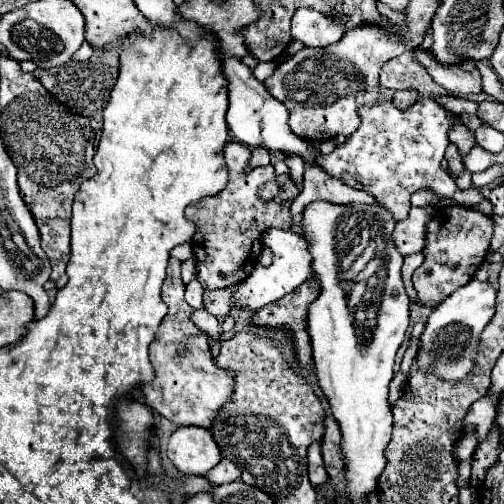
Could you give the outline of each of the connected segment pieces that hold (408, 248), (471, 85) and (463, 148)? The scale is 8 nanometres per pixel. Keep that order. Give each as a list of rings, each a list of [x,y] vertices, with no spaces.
[[[412,206],[407,218],[397,222],[393,230],[393,240],[397,250],[407,256],[413,252],[421,252],[425,246],[426,224],[435,215],[436,209],[432,206],[425,208]]]
[[[419,46],[413,48],[413,58],[427,68],[433,82],[439,84],[441,88],[455,92],[459,96],[481,92],[481,74],[471,60],[465,60],[465,62],[453,64],[453,66],[445,66],[433,58],[431,50],[425,50]]]
[[[457,122],[453,126],[453,130],[449,132],[449,140],[457,146],[461,158],[465,158],[469,154],[469,150],[475,146],[475,138],[473,138],[473,132],[469,128],[465,128],[461,122]]]

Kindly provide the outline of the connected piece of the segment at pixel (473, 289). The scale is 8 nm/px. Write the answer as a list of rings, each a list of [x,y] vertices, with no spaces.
[[[475,278],[449,294],[437,308],[433,308],[431,316],[427,318],[415,358],[417,366],[443,382],[465,380],[475,366],[473,360],[479,350],[481,332],[495,314],[495,298],[497,290],[489,282],[479,282]]]

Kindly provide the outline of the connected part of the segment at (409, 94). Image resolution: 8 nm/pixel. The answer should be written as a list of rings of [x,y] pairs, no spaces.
[[[399,90],[399,92],[395,92],[395,96],[393,96],[393,104],[395,104],[397,108],[401,108],[401,110],[413,106],[417,100],[419,100],[419,92],[417,92],[417,90]]]

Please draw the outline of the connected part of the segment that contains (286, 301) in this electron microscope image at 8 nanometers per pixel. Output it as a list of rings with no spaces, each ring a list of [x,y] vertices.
[[[313,278],[303,282],[293,294],[287,294],[285,298],[267,304],[265,308],[257,310],[253,316],[253,322],[259,326],[271,326],[271,328],[287,328],[293,334],[293,342],[297,348],[299,362],[307,366],[311,362],[311,342],[307,336],[307,306],[317,296],[319,286]]]

